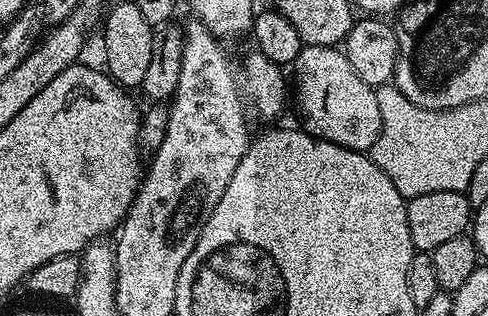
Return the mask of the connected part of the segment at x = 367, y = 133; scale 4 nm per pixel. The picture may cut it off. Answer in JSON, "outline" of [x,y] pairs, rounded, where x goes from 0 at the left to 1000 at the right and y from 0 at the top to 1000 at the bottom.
{"outline":[[[633,142],[621,146],[619,161],[607,180],[607,193],[598,206],[598,225],[602,225],[602,250],[598,237],[598,263],[611,272],[611,339],[619,348],[619,389],[617,399],[635,424],[648,430],[650,440],[662,440],[674,453],[686,453],[699,465],[711,465],[723,478],[740,478],[744,484],[756,481],[758,468],[766,462],[770,434],[779,434],[779,332],[770,332],[770,285],[758,275],[746,256],[738,256],[736,237],[730,231],[730,218],[721,218],[721,193],[713,193],[707,158],[695,155],[691,146],[680,149],[637,149]]]}

